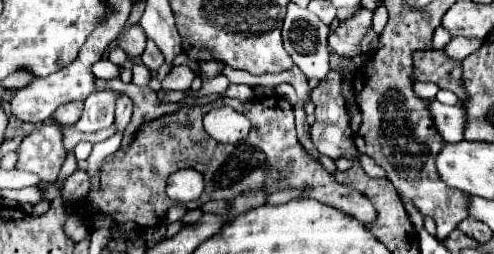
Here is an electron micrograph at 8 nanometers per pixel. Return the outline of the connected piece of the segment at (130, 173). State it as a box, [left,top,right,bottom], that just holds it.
[86,96,376,228]

